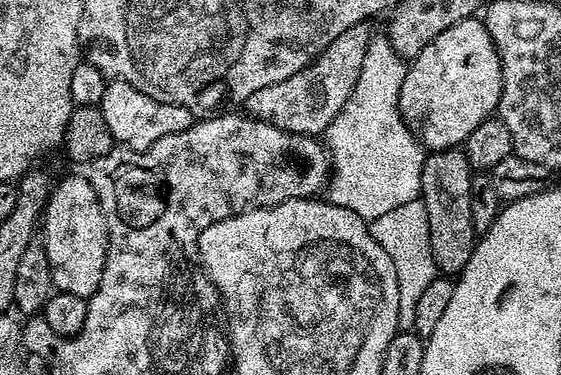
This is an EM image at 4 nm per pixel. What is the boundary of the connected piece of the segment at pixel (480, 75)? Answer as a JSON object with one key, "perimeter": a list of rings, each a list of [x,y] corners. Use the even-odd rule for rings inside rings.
{"perimeter":[[[470,16],[454,23],[438,39],[429,43],[417,57],[411,58],[405,71],[400,95],[401,115],[409,129],[415,133],[425,150],[454,149],[463,146],[464,141],[486,118],[497,112],[502,91],[502,71],[500,56],[488,34],[483,20]]]}

